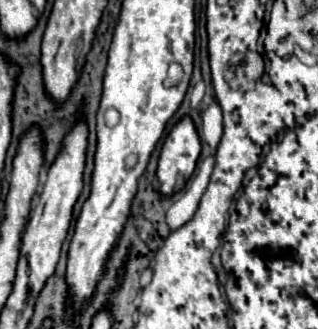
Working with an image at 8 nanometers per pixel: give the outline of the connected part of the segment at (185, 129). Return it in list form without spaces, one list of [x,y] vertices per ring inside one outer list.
[[[186,115],[172,127],[172,131],[164,139],[156,173],[160,181],[160,193],[172,195],[180,191],[192,175],[198,157],[200,139],[194,121]]]

